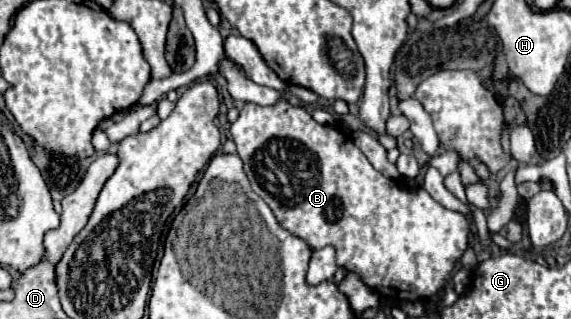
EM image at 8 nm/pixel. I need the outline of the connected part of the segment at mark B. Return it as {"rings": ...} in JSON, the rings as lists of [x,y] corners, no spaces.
{"rings":[[[279,100],[277,104],[273,106],[257,106],[257,104],[245,104],[239,118],[231,124],[231,136],[233,136],[233,142],[237,144],[237,154],[241,156],[243,160],[243,166],[245,166],[245,174],[249,176],[249,182],[251,182],[251,188],[269,204],[269,208],[275,212],[277,220],[281,222],[281,226],[285,230],[289,230],[291,234],[303,238],[313,250],[321,248],[321,246],[333,246],[337,250],[337,264],[347,268],[347,270],[353,270],[361,276],[361,280],[371,288],[375,290],[377,294],[393,294],[397,300],[421,300],[421,298],[431,298],[435,294],[439,294],[445,284],[449,282],[451,274],[453,274],[453,268],[455,268],[455,262],[459,262],[459,258],[463,256],[463,252],[467,250],[467,232],[469,232],[469,224],[465,220],[463,214],[455,212],[455,210],[449,210],[449,208],[443,208],[439,202],[435,202],[427,190],[423,188],[417,188],[417,190],[405,190],[401,188],[395,180],[391,178],[385,178],[379,170],[375,170],[371,166],[371,162],[365,158],[365,154],[353,144],[353,140],[349,136],[345,136],[339,128],[335,126],[323,126],[319,122],[315,122],[311,118],[311,114],[303,108],[303,106],[293,106],[289,104],[287,100]]]}

